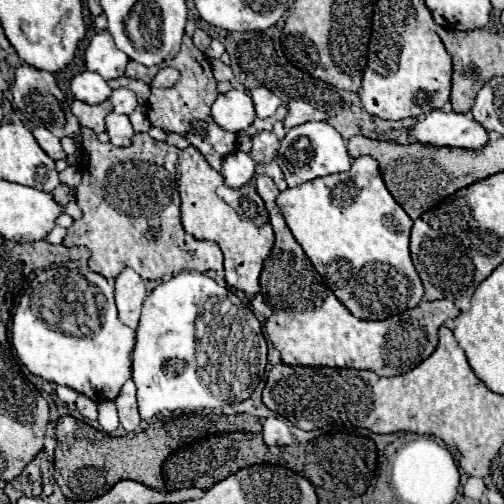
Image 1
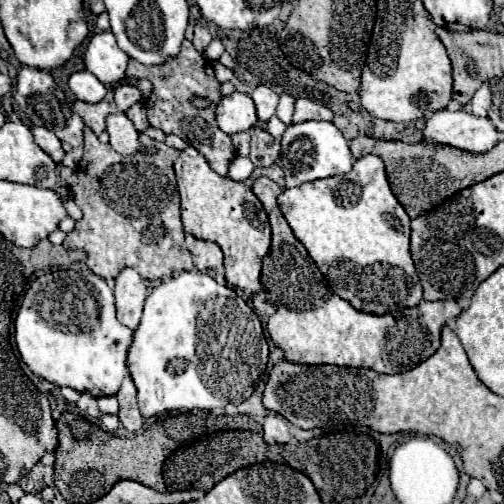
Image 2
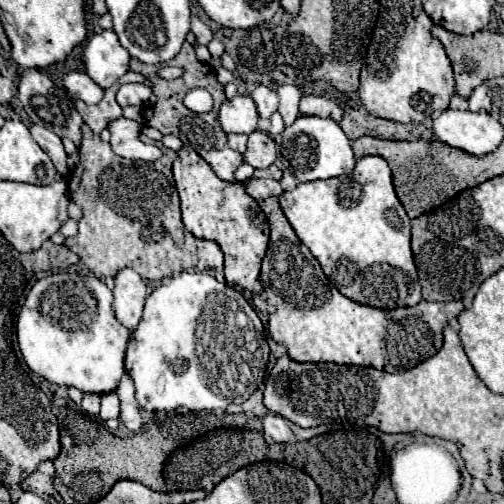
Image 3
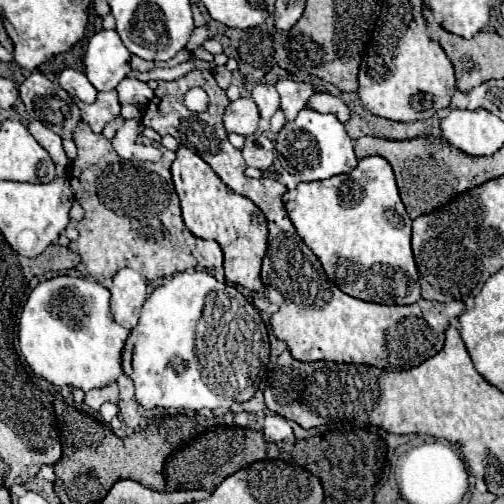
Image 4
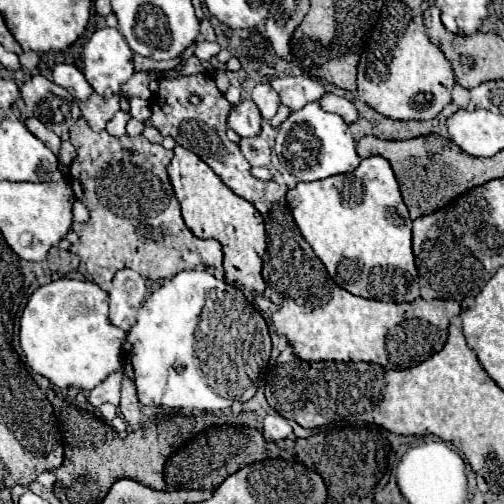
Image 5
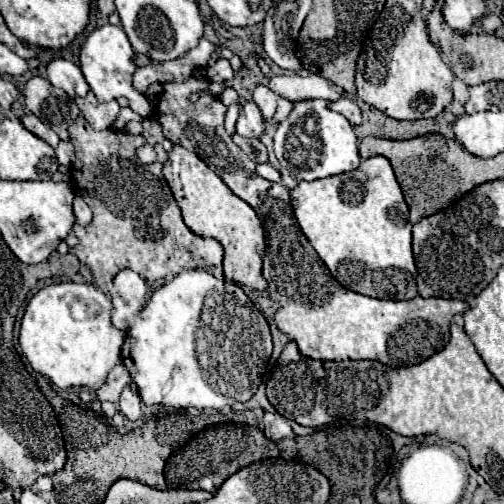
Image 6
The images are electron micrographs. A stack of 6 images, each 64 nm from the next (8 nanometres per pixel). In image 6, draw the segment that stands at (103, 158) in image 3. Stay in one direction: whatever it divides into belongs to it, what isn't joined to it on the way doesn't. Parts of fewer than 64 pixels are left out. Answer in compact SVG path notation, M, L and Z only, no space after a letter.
M78 116L68 132L70 142L76 146L72 176L76 188L80 188L80 194L94 212L90 226L74 228L80 242L70 252L90 268L96 284L110 286L116 276L116 264L128 264L130 270L138 272L148 282L164 280L190 268L208 268L213 276L224 280L221 267L224 249L218 240L196 236L184 224L180 208L160 172L162 164L168 160L168 152L160 144L154 146L158 162L142 166L136 162L136 146L146 144L144 136L132 136L112 128L96 132L84 116Z

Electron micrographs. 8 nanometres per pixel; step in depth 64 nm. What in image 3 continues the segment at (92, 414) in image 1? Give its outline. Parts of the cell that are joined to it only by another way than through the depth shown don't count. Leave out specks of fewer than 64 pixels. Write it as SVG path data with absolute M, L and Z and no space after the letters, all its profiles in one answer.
M84 394L84 400L82 400L82 408L88 412L88 414L98 414L100 410L100 400L102 400L102 394Z

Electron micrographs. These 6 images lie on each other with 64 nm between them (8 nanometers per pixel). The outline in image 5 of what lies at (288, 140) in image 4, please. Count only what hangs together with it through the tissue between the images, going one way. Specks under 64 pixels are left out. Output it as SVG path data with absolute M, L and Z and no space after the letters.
M310 102L304 108L292 112L278 128L276 136L276 154L286 160L288 168L298 180L312 182L322 180L334 174L354 172L360 164L360 156L356 154L356 140L348 132L348 124L330 112L320 108L320 102Z

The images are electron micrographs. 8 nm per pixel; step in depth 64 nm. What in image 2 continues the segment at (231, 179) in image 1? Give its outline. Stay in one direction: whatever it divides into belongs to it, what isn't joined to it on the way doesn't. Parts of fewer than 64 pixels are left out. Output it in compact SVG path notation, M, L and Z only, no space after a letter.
M238 156L232 164L230 164L230 178L236 180L236 182L242 182L246 180L254 170L254 164L250 162L250 158L246 156Z

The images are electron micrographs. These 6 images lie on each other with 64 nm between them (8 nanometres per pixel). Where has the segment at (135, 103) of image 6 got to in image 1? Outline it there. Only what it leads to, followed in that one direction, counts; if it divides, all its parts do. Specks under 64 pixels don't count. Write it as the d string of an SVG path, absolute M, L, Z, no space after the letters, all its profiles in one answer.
M104 30L96 34L90 40L90 46L86 48L84 62L90 72L100 74L104 80L114 80L124 76L124 68L128 64L128 56L120 52L112 40L112 36Z

